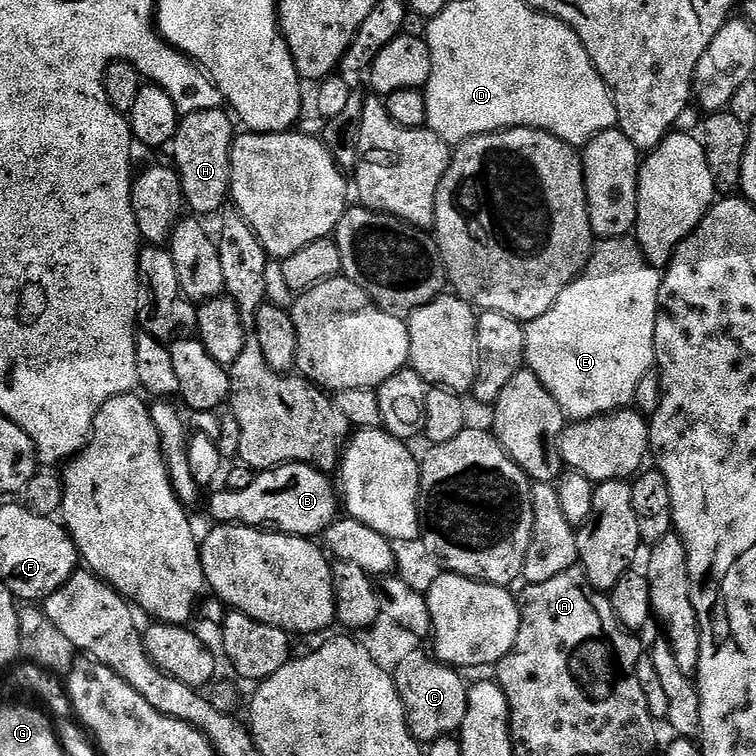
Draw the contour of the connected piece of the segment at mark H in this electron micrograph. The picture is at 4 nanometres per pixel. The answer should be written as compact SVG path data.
M224 108L198 110L181 119L170 145L172 156L176 159L174 167L180 174L180 191L184 194L187 211L192 211L189 213L200 218L217 215L224 200L226 204L230 196L234 139L231 119L233 120L233 117Z

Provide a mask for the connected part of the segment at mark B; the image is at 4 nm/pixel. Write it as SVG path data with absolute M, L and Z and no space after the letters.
M277 464L275 468L266 468L256 472L256 477L246 490L232 492L221 490L212 496L208 504L208 512L216 519L217 525L239 524L245 528L263 529L271 526L286 536L303 536L316 538L325 532L338 516L338 492L327 480L325 473L313 464Z

